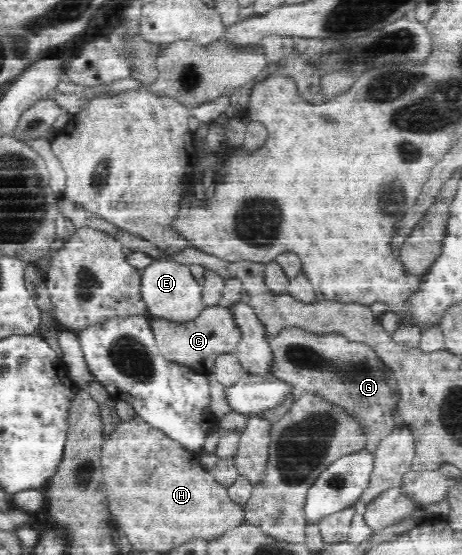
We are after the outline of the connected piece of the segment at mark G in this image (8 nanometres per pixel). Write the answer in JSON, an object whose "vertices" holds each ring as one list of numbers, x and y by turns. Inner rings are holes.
{"vertices":[[301,328,280,331,270,344,275,354,276,380,318,395,352,419,359,426,367,451,373,454,381,438,396,428,401,386,397,381,389,384,390,368,372,346,349,341,339,334,317,335]]}

